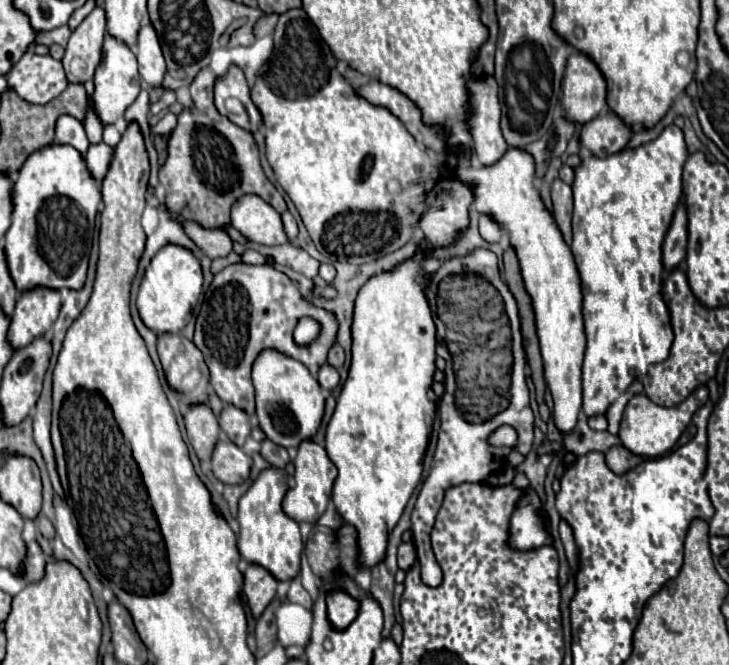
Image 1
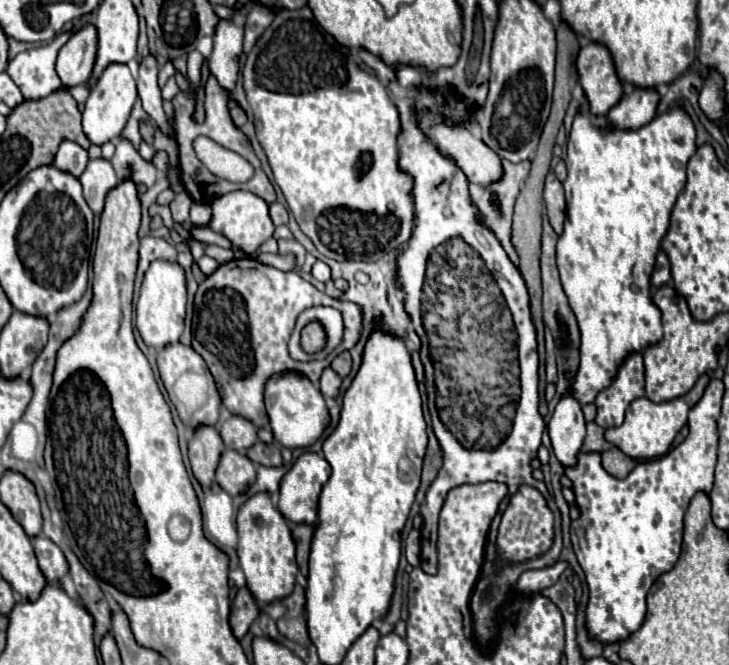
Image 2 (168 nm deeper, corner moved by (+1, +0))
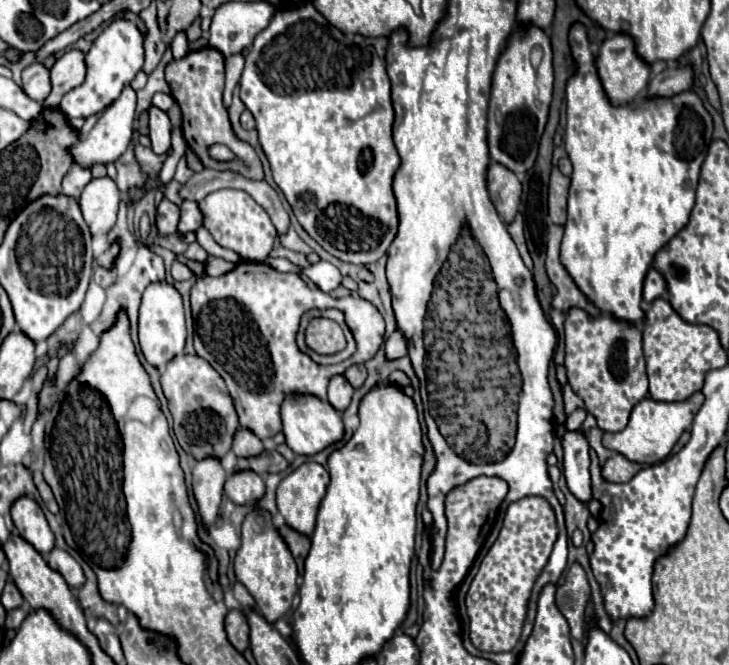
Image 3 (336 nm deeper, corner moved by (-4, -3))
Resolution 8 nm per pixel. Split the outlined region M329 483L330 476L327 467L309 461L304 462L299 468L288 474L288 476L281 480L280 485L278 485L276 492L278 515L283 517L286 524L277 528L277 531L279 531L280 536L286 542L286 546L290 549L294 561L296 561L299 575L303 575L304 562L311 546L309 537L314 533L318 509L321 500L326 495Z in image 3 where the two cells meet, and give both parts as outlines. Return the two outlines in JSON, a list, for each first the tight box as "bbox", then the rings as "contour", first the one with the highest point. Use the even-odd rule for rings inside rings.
[{"bbox":[276,462,330,537],"contour":[[[304,462],[299,468],[288,474],[281,480],[276,492],[276,505],[278,505],[278,515],[286,521],[286,525],[299,534],[311,537],[314,533],[316,518],[321,500],[326,495],[328,484],[330,483],[327,467],[316,462]]]},{"bbox":[277,524,311,575],"contour":[[[286,524],[277,528],[277,531],[279,531],[284,542],[286,542],[288,549],[290,549],[292,557],[294,557],[294,561],[296,561],[299,575],[303,575],[304,562],[311,546],[309,537],[304,536],[304,534],[299,534],[299,532],[292,530],[292,528],[289,528]]]}]

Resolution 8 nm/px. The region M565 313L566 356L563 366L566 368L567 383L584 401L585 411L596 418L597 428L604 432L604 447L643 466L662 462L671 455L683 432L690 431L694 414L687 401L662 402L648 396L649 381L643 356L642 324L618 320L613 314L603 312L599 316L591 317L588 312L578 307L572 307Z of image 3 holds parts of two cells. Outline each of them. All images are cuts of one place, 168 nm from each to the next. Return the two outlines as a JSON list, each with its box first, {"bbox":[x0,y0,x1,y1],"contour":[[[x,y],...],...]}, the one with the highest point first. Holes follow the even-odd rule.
[{"bbox":[564,308,649,433],"contour":[[[582,308],[565,312],[564,338],[567,383],[584,401],[585,411],[596,418],[597,428],[604,433],[621,432],[626,428],[632,408],[649,395],[649,381],[643,356],[642,324],[618,320],[601,312],[591,317]]]},{"bbox":[603,396,694,465],"contour":[[[647,396],[632,408],[629,422],[621,432],[604,433],[603,445],[613,453],[638,462],[640,465],[651,465],[662,462],[671,455],[676,442],[686,430],[690,431],[694,414],[687,401],[662,402]]]}]

